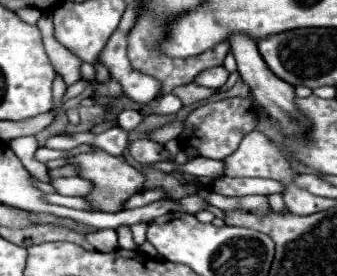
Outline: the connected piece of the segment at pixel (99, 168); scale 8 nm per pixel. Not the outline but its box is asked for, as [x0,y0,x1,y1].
[46,147,146,213]

